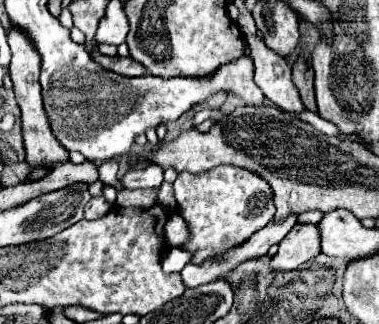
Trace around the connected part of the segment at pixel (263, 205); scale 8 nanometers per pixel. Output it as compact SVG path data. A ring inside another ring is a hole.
M219 165L197 175L179 173L173 189L177 199L177 213L189 227L189 239L181 245L181 249L193 255L191 263L195 265L203 265L207 259L221 257L229 249L243 245L275 215L271 187L259 175L241 167Z

